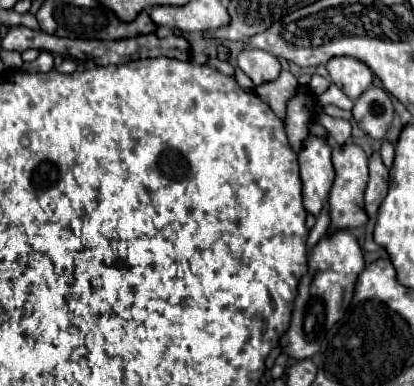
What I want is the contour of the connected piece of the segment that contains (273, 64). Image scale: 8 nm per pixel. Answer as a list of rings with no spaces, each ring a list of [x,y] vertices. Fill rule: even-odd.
[[[258,48],[242,50],[238,54],[238,66],[254,82],[254,86],[270,82],[280,74],[280,62],[270,52]]]

